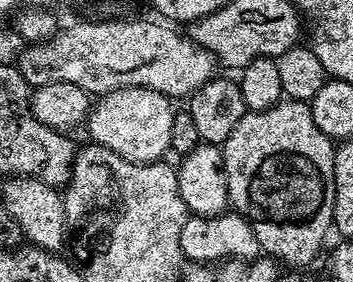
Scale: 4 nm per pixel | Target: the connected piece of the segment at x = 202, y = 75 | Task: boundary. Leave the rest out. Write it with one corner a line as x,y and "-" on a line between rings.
86,20
83,24
72,25
70,32
59,30
53,39
30,48
30,64
20,68
22,77
32,86
66,82
82,87
89,94
105,94
118,88
147,88
171,98
189,97
197,88
215,79
216,57
208,49
199,48
189,35
182,33
181,36
174,29
177,27
154,20

